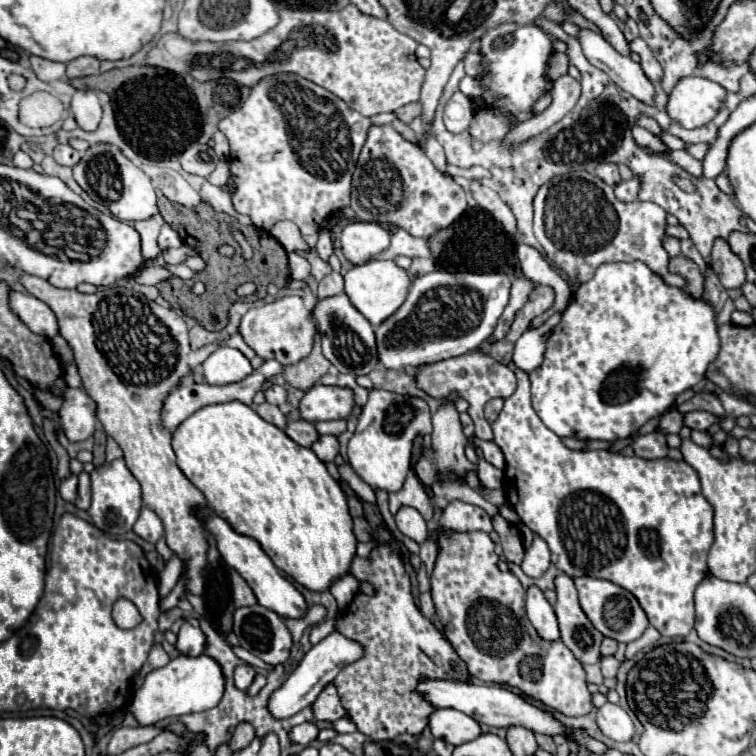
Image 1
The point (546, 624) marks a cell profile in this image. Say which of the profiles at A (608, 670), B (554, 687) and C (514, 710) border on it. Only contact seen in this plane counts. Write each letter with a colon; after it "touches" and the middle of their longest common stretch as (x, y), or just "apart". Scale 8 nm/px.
A: apart
B: touches (532, 624)
C: apart

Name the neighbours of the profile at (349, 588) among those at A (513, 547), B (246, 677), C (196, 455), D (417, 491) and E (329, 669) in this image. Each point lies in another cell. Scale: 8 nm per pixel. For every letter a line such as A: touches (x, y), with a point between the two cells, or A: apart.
A: apart
B: apart
C: touches (335, 579)
D: apart
E: apart

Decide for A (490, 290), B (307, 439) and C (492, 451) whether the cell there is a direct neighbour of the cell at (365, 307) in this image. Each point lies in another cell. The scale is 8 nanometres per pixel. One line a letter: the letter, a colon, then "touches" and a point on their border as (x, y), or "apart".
A: touches (399, 307)
B: apart
C: apart

